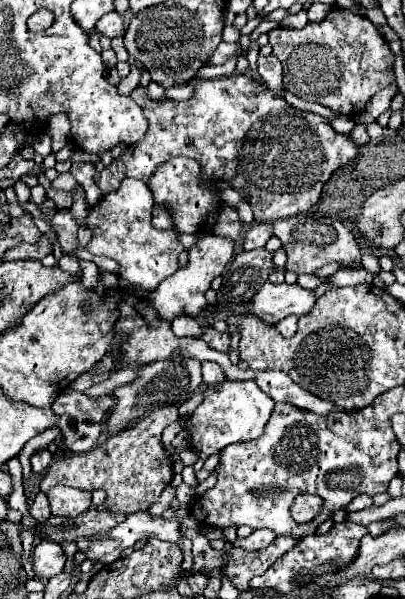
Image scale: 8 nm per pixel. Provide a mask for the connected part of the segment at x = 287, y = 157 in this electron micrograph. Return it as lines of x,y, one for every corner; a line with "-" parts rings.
246,74
202,80
196,84
196,96
184,102
152,102
144,100
144,94
144,88
136,88
130,96
140,102
148,120
148,132
118,160
112,160
110,166
94,174
94,182
104,194
118,190
124,178
136,178
148,184
150,176
160,164
168,162
174,156
186,156
202,166
202,172
208,180
228,180
228,184
240,194
244,190
256,222
276,222
278,218
290,218
308,212
310,206
318,202
322,186
330,180
334,170
346,166
360,152
360,146
352,142
348,134
338,134
330,126
328,118
290,106
282,96

